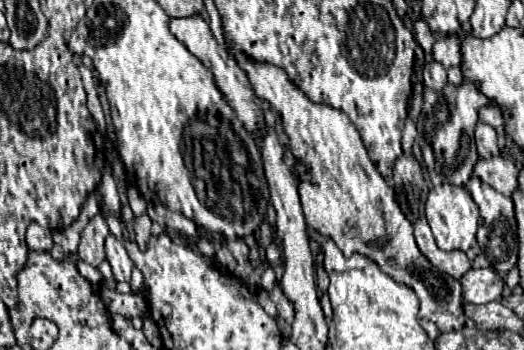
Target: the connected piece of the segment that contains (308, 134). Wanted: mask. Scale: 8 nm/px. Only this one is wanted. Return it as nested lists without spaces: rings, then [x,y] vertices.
[[[226,34],[224,40],[228,52],[248,74],[256,96],[266,100],[282,116],[282,128],[290,138],[294,156],[308,168],[306,176],[298,184],[308,226],[318,230],[322,236],[330,236],[346,256],[362,252],[378,262],[388,276],[410,286],[420,300],[420,318],[432,320],[440,332],[460,330],[466,322],[460,280],[440,272],[422,256],[414,242],[412,224],[398,208],[394,190],[384,182],[368,158],[358,130],[350,124],[348,116],[326,104],[314,104],[280,66],[252,60],[240,52]]]

